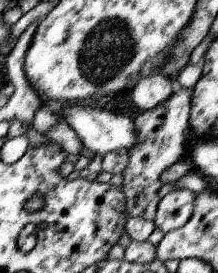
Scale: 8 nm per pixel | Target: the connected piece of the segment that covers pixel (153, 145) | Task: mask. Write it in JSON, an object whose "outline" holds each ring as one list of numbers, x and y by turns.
{"outline":[[180,89,156,109,145,111,134,119,138,143,128,149,128,165,124,168,122,177,122,191,126,195,126,211,129,217,154,221,160,201,158,194,163,186,160,175,182,160,186,146,189,146,190,97,192,89]]}

